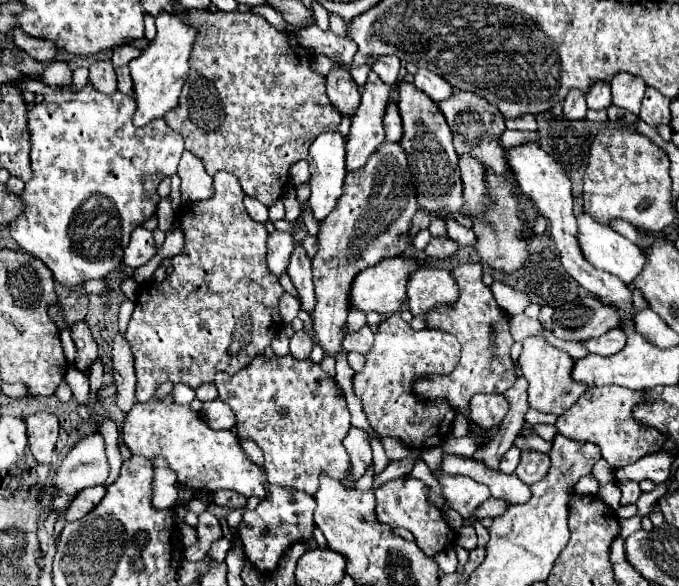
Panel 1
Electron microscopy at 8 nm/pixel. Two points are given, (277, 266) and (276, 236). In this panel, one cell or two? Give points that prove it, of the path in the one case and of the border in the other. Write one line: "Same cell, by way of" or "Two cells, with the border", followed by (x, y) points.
Same cell, by way of (282, 249)

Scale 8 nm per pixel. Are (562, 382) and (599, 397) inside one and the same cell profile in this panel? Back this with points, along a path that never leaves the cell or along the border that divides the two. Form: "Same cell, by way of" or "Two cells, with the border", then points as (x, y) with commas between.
Two cells, with the border (559, 417), (576, 404), (580, 396), (584, 395), (587, 387)

